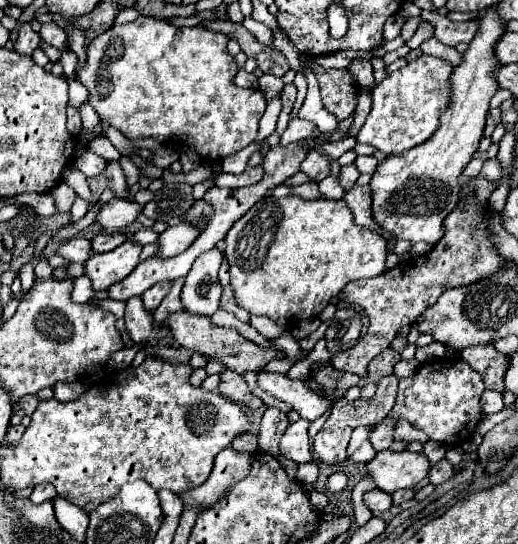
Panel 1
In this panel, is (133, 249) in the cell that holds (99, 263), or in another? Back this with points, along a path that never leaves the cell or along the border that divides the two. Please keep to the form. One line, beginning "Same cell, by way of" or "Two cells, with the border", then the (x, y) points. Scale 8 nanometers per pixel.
Same cell, by way of (116, 264)

